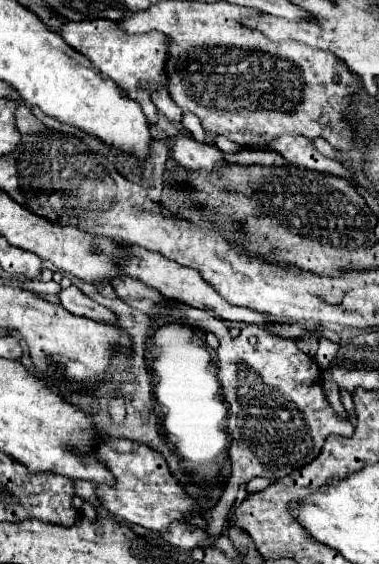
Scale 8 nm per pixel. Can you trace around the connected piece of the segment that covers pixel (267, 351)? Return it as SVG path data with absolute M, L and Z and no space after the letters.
M116 280L116 284L112 284L118 292L118 296L130 304L132 308L148 314L150 318L158 318L158 316L164 316L164 318L174 318L176 322L182 322L182 324L188 324L196 330L202 330L204 334L212 332L216 338L218 338L218 350L216 350L216 366L218 366L218 380L222 384L222 392L224 392L224 398L228 402L228 434L232 436L232 444L230 444L230 461L231 461L231 475L224 489L221 497L210 512L211 519L209 520L206 533L210 536L208 542L212 542L214 536L220 535L225 527L226 515L230 509L230 506L236 499L236 494L241 484L246 484L248 480L256 478L256 476L264 476L268 478L270 482L276 482L280 478L284 478L286 474L310 464L324 440L330 436L330 434L338 434L338 436L352 436L354 432L354 426L350 422L342 422L334 416L332 408L328 406L328 402L324 400L322 396L322 380L320 380L320 368L318 364L314 362L314 358L306 356L296 344L296 340L290 340L290 338L280 338L264 328L258 328L258 326L244 326L240 336L238 338L232 338L230 336L230 330L228 326L224 324L224 320L218 320L210 314L206 314L204 310L200 308L194 308L194 306L188 306L184 302L178 302L178 300L168 300L166 296L162 296L156 288L152 286L146 286L142 284L140 280Z

